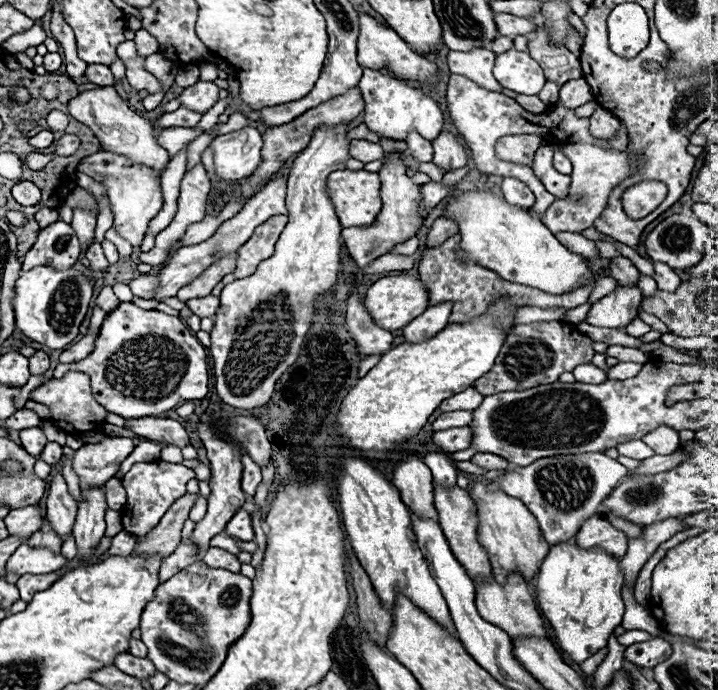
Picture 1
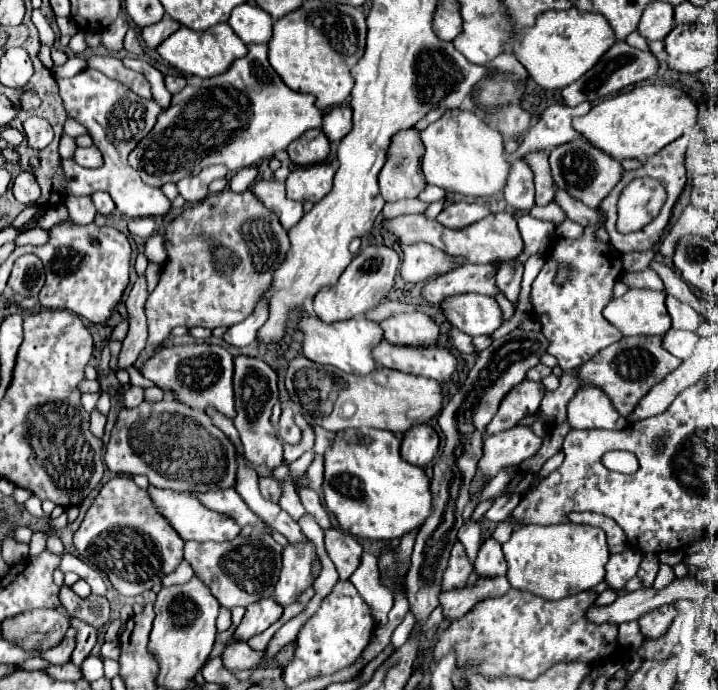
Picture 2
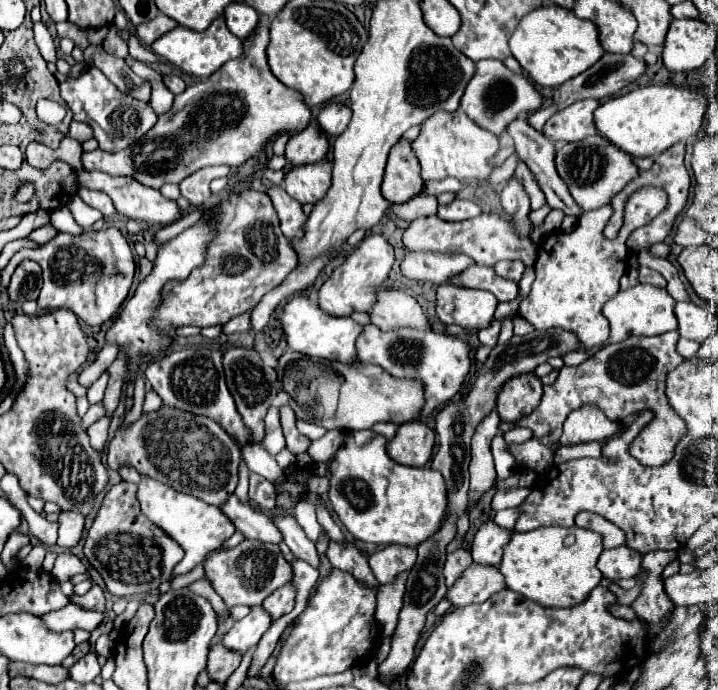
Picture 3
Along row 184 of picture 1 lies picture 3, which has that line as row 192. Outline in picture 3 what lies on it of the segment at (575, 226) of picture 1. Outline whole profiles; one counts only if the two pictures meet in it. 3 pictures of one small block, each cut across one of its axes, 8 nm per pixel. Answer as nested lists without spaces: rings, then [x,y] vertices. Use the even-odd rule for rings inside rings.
[[[598,134],[582,142],[564,144],[560,150],[556,150],[554,162],[556,162],[558,176],[566,184],[570,184],[570,194],[583,212],[596,210],[608,204],[612,196],[620,192],[638,174],[638,168],[632,164],[632,156],[618,152],[618,148],[614,148],[612,144],[606,144],[606,140],[602,140],[602,136]]]

